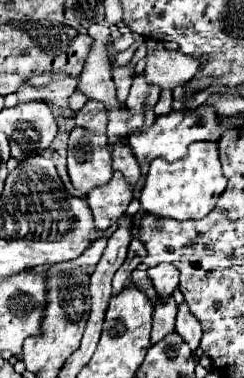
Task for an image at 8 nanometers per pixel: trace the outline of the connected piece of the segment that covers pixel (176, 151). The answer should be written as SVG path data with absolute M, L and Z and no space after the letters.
M203 105L195 111L171 111L169 115L157 117L153 127L143 127L139 133L131 135L131 151L137 161L153 161L155 157L163 157L167 161L177 161L187 155L187 147L195 141L219 141L223 129L217 125L217 111L211 105Z

